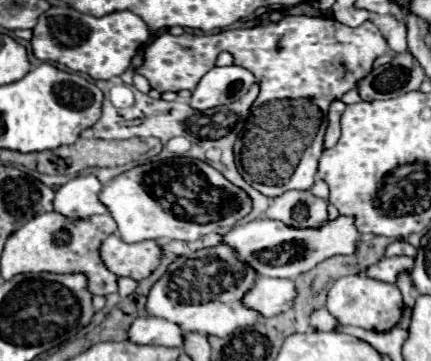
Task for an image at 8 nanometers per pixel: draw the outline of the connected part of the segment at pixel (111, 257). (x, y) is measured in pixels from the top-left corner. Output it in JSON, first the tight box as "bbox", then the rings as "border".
{"bbox":[100,234,162,280],"border":[[[110,234],[100,244],[100,258],[116,276],[144,280],[158,268],[162,260],[162,248],[154,240],[126,244],[118,234]]]}

